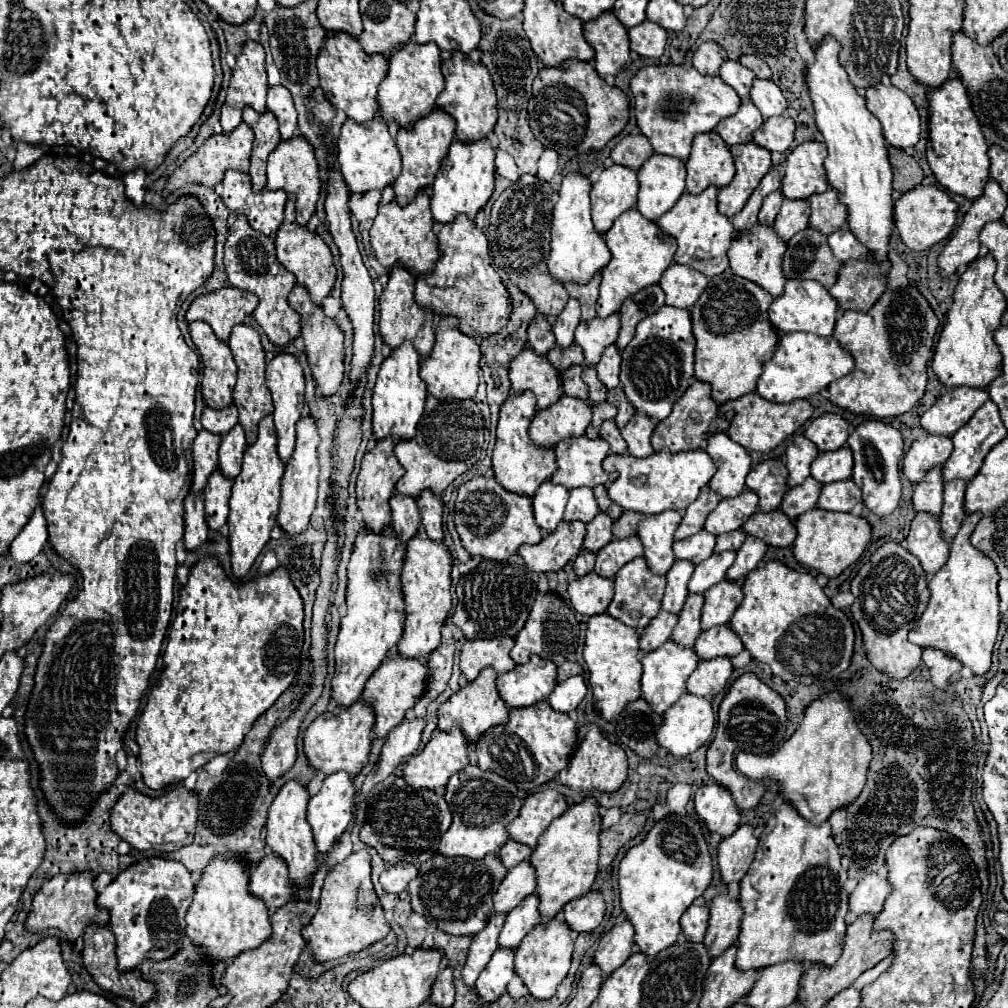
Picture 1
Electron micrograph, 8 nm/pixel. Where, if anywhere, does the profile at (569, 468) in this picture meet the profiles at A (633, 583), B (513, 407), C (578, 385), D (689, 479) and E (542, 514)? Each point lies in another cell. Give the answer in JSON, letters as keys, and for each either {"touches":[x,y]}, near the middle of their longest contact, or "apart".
{"A":"apart","B":{"touches":[555,461]},"C":"apart","D":{"touches":[606,470]},"E":{"touches":[559,484]}}

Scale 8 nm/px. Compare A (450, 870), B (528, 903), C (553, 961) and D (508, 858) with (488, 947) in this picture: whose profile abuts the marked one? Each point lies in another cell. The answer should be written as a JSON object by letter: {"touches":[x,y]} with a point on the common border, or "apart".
{"A":{"touches":[484,927]},"B":{"touches":[501,930]},"C":"apart","D":"apart"}

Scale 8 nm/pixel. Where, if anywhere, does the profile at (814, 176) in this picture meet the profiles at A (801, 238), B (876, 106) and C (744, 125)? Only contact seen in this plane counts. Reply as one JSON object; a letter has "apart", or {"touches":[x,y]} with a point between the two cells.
{"A":"apart","B":"apart","C":"apart"}

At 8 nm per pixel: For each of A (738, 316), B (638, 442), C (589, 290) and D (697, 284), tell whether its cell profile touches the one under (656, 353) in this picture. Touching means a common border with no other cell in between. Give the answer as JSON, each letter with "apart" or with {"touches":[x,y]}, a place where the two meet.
{"A":{"touches":[695,342]},"B":{"touches":[646,414]},"C":"apart","D":{"touches":[677,306]}}

